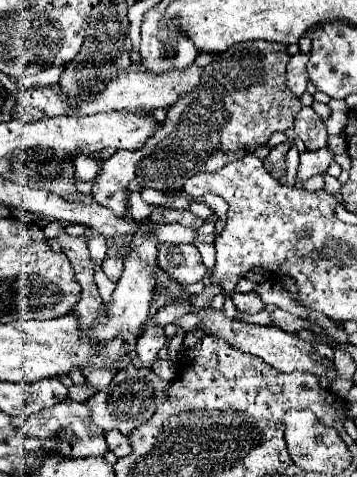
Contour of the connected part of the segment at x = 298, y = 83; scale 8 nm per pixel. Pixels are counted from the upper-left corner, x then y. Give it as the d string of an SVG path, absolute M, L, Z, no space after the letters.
M296 53L290 57L288 61L288 69L286 69L286 85L288 89L300 97L306 91L306 83L308 83L308 73L306 73L306 63L308 63L308 53Z

